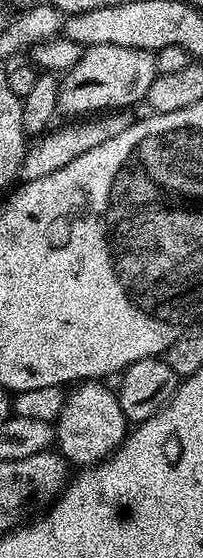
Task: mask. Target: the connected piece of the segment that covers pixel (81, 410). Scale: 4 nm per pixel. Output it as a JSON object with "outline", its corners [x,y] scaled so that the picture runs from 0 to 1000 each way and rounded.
{"outline":[[[399,683],[320,710],[320,724],[271,760],[271,790],[300,819],[345,832],[379,832],[365,835],[424,837],[493,830],[542,819],[631,780],[635,765],[606,733],[586,733],[571,699],[552,692],[517,692],[537,690],[498,683]]]}

